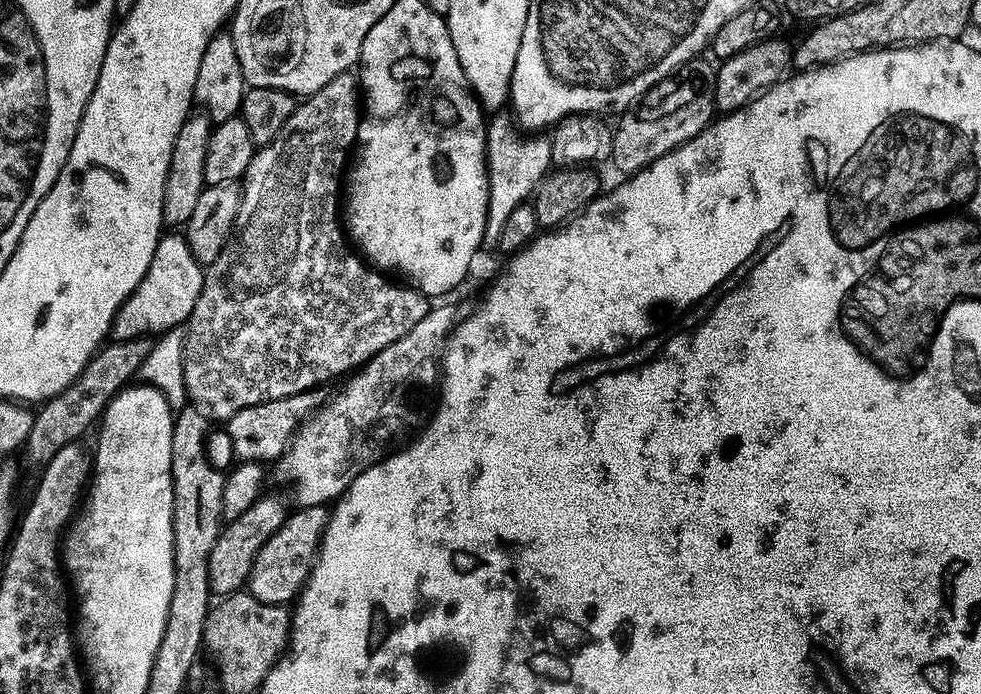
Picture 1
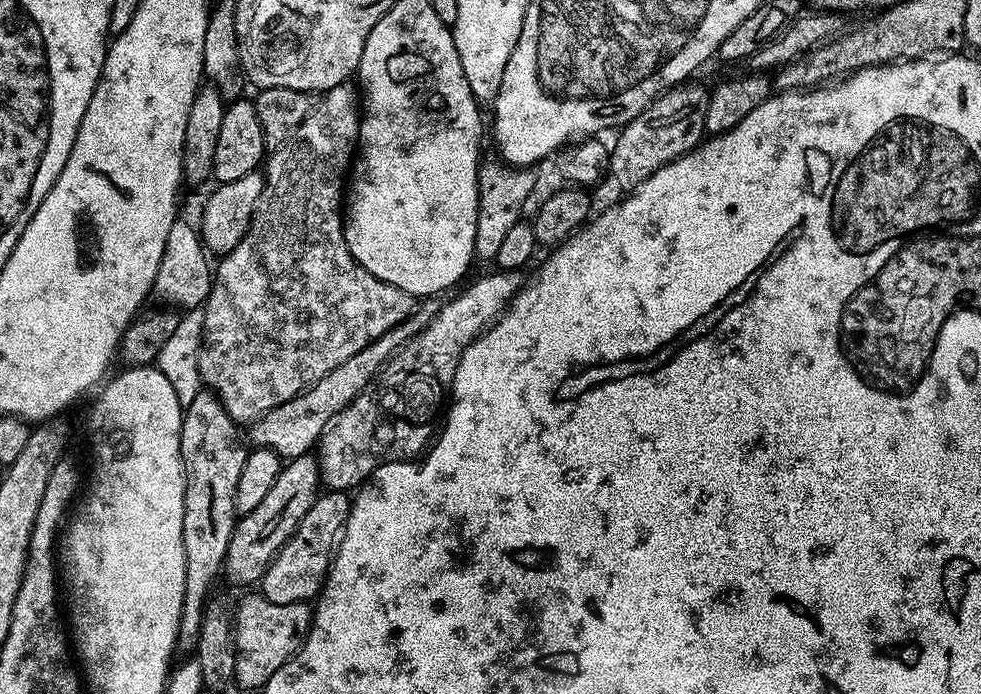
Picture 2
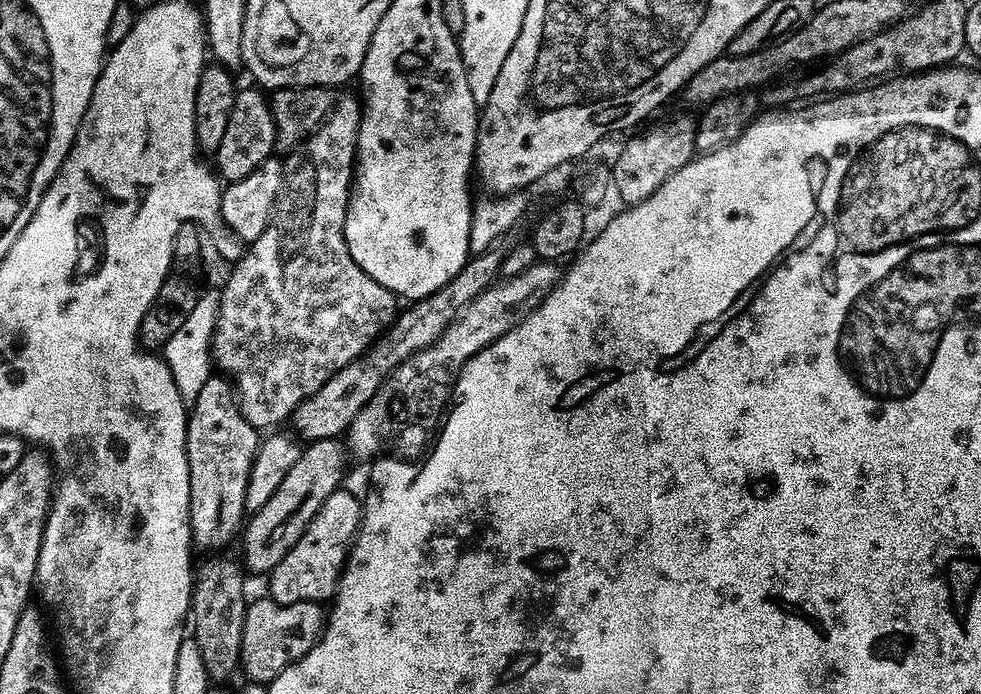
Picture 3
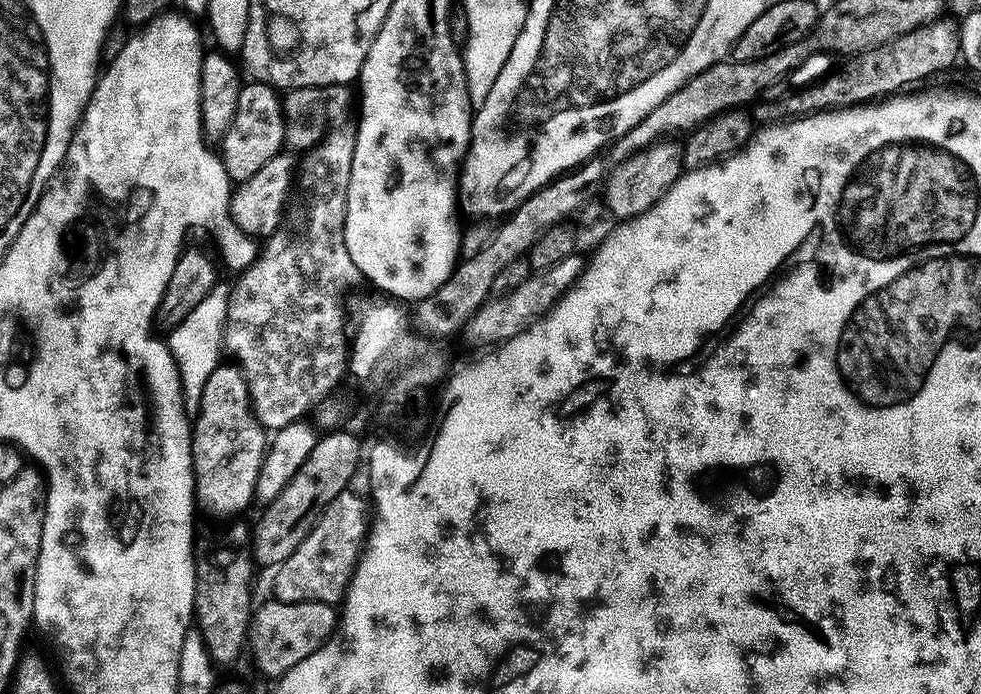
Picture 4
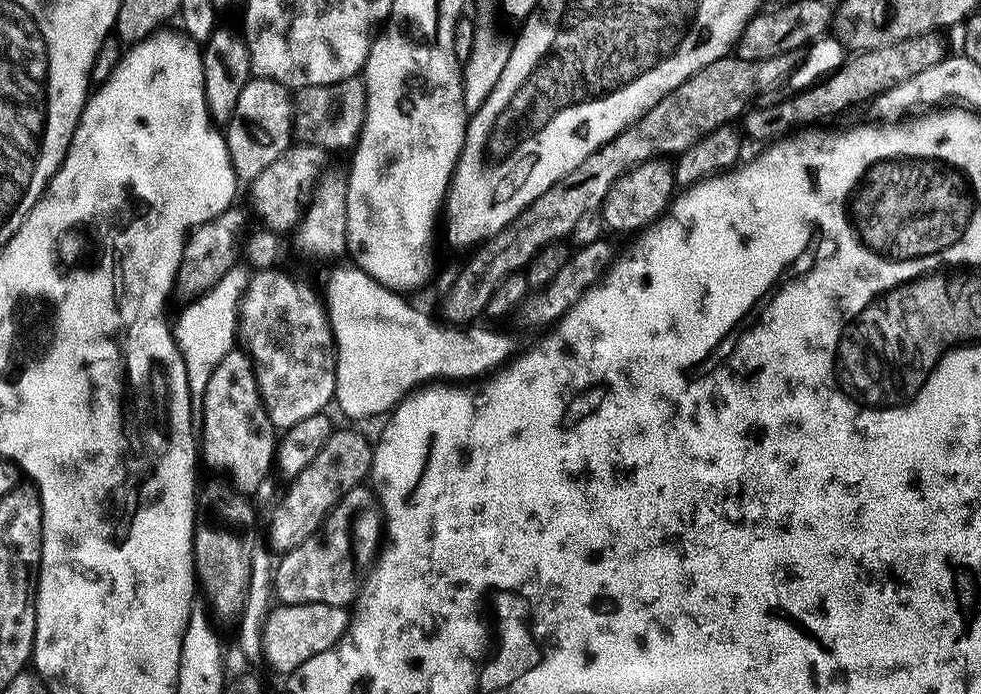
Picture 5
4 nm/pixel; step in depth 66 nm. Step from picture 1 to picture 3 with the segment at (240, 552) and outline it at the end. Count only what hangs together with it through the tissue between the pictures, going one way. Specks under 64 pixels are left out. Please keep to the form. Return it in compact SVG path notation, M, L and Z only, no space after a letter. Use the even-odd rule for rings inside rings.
M339 439L311 441L301 451L297 462L290 468L286 478L282 479L282 484L274 491L270 500L247 517L242 528L242 540L244 536L242 564L249 573L271 573L272 568L278 566L282 558L286 558L294 542L302 538L306 526L310 526L310 522L318 514L322 502L326 502L326 498L330 498L330 494L334 494L341 487L344 456L346 457L346 448Z

